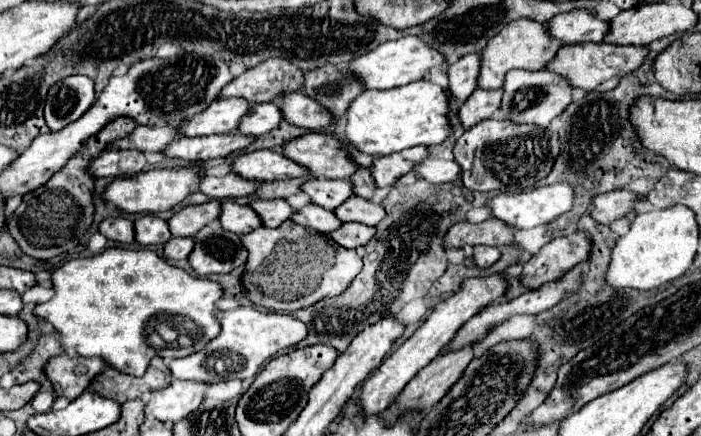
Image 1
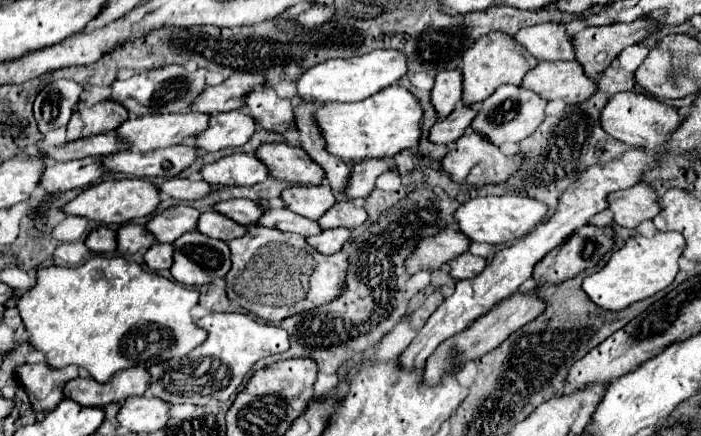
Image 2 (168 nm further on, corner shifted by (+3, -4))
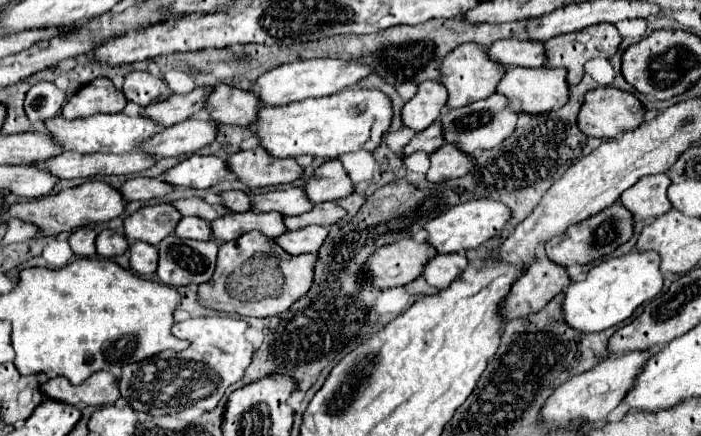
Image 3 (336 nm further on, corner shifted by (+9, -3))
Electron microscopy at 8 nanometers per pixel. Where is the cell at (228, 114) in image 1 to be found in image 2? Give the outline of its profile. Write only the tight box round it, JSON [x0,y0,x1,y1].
[117,112,211,152]

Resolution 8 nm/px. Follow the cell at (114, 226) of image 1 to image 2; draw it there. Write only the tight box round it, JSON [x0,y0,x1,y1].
[85,226,117,254]

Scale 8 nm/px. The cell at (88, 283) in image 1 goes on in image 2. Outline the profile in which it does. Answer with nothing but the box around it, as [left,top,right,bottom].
[17,256,207,382]

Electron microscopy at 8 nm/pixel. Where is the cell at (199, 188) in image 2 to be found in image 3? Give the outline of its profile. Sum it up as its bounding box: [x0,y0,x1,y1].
[119,177,175,201]

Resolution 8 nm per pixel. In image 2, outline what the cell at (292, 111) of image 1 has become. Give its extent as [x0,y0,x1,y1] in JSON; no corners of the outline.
[247,88,295,132]

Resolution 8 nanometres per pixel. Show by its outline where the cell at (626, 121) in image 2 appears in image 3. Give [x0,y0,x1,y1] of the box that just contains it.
[577,87,645,139]

